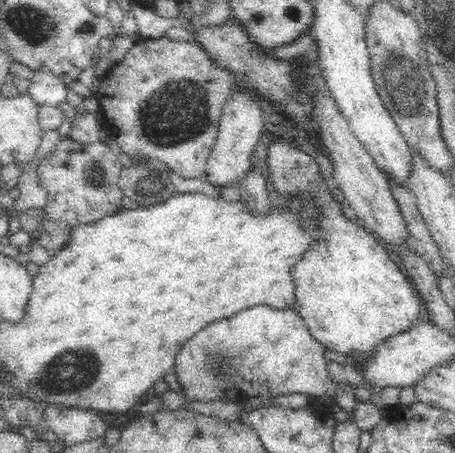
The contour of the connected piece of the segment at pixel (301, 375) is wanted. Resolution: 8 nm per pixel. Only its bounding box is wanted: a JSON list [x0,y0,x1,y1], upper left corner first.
[174,305,358,411]

